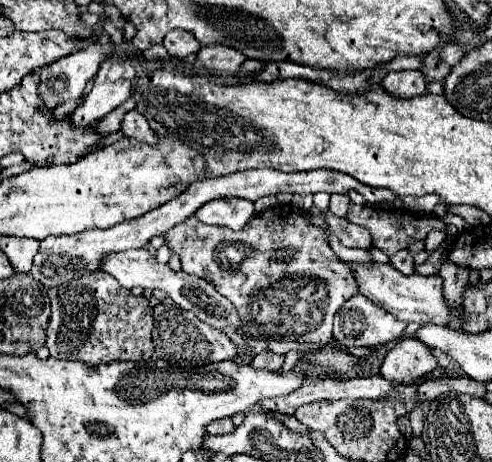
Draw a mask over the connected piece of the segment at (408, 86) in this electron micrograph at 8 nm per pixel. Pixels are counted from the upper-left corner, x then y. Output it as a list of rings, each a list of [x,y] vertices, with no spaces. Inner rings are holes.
[[[407,70],[407,72],[387,72],[381,80],[381,86],[399,98],[419,96],[427,90],[427,80],[421,70]]]

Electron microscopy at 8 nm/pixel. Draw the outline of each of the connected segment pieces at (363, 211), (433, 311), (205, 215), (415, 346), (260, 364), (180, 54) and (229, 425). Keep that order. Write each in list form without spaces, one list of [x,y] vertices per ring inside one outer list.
[[[353,204],[347,212],[347,220],[361,224],[363,228],[367,228],[373,236],[373,246],[381,248],[387,256],[393,256],[397,250],[407,248],[415,238],[427,238],[427,234],[431,230],[443,230],[445,232],[445,222],[435,218],[435,216],[417,216],[405,208],[389,208],[389,210],[381,210],[381,208],[373,208],[373,206],[357,206]]]
[[[391,263],[369,264],[369,266],[351,264],[351,268],[357,272],[357,282],[361,286],[361,294],[403,322],[421,324],[427,320],[433,324],[447,324],[447,320],[459,320],[459,324],[467,324],[465,308],[463,306],[455,308],[455,306],[447,304],[447,300],[443,296],[443,278],[439,274],[405,276],[405,274],[397,272]]]
[[[227,198],[227,200],[213,200],[211,204],[205,204],[195,212],[195,216],[205,224],[219,224],[227,226],[231,230],[243,228],[255,212],[255,206],[251,200],[239,200],[239,198]]]
[[[401,338],[381,364],[381,376],[393,382],[409,382],[437,368],[433,350],[417,338]]]
[[[263,352],[263,354],[257,354],[253,356],[251,360],[251,366],[253,368],[259,368],[259,370],[269,370],[269,372],[275,372],[281,368],[285,356],[281,354],[273,354],[273,352]]]
[[[181,28],[171,30],[163,38],[163,46],[167,48],[169,56],[173,56],[173,58],[185,58],[189,54],[197,54],[201,48],[201,44],[195,40],[195,36],[191,36],[191,32],[183,32]]]
[[[223,418],[223,420],[215,420],[207,426],[209,434],[231,434],[235,430],[235,424],[231,422],[231,418]]]

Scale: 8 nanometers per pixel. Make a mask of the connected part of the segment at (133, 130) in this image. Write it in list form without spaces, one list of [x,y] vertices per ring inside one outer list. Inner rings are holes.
[[[131,110],[131,112],[125,114],[125,120],[123,120],[121,128],[123,128],[125,136],[135,138],[135,140],[145,142],[145,144],[151,144],[151,146],[155,146],[157,140],[159,140],[159,136],[149,128],[147,120],[137,110]]]

